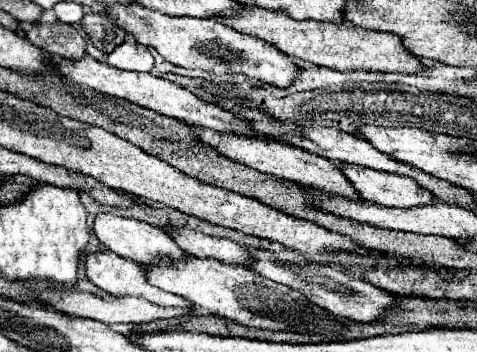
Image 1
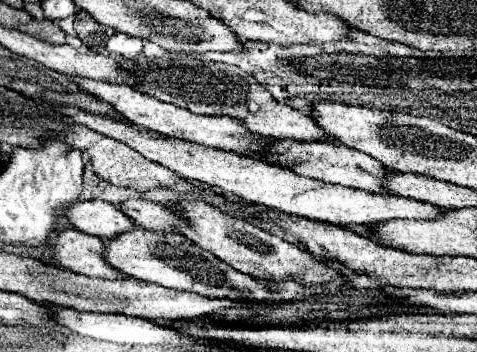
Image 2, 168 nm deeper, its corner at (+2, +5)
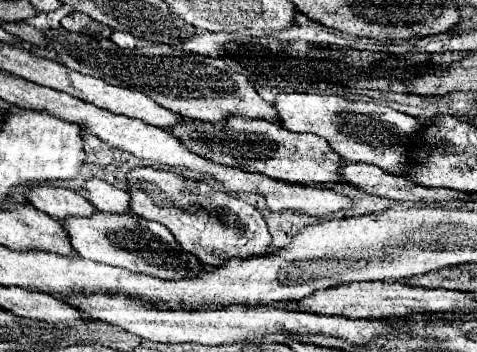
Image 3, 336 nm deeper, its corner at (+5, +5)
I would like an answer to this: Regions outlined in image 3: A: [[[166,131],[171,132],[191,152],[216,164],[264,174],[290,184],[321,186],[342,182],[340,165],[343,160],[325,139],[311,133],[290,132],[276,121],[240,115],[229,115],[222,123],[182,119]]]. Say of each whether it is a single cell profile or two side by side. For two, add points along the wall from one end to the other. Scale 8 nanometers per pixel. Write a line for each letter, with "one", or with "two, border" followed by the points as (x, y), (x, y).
A: one

